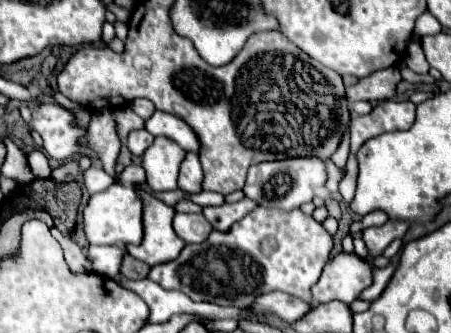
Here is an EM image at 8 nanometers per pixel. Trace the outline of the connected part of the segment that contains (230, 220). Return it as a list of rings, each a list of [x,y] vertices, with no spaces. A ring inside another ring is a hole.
[[[245,197],[236,203],[223,203],[221,207],[204,207],[203,215],[214,229],[226,231],[255,207],[259,207],[259,203]]]

